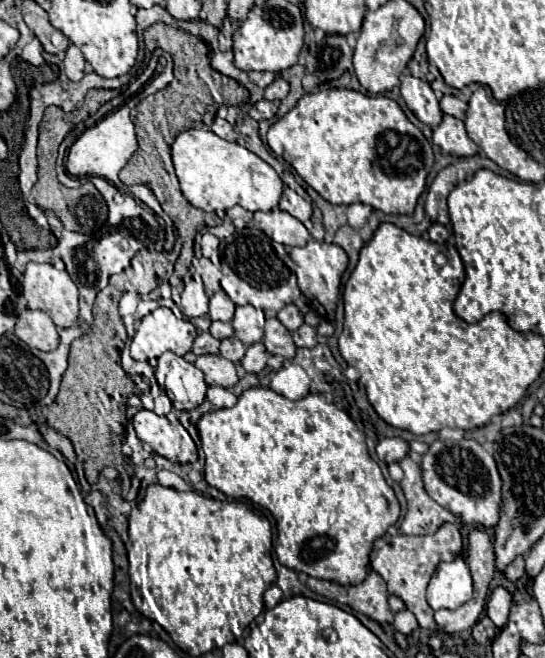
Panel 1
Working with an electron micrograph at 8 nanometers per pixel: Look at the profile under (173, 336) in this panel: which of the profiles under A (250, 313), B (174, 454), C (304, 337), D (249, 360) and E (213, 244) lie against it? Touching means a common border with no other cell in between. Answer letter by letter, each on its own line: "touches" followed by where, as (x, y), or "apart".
A: apart
B: apart
C: apart
D: apart
E: apart

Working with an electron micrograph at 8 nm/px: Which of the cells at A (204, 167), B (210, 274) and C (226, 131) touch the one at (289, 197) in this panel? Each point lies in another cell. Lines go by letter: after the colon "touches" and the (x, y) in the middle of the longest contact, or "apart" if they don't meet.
A: touches (280, 197)
B: apart
C: apart

